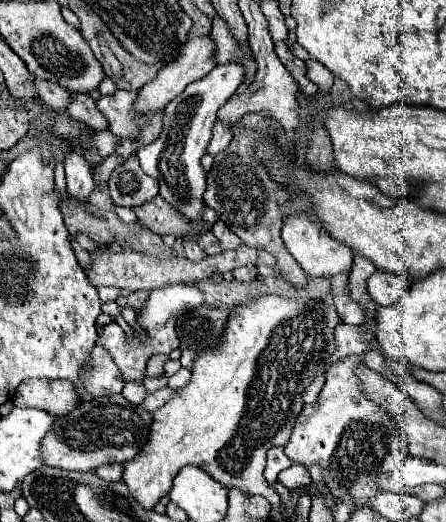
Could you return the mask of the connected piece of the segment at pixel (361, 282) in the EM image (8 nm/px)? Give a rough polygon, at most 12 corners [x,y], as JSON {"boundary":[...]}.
{"boundary":[[354,253],[350,295],[368,311],[376,311],[366,293],[366,279],[376,271],[368,259]]}

